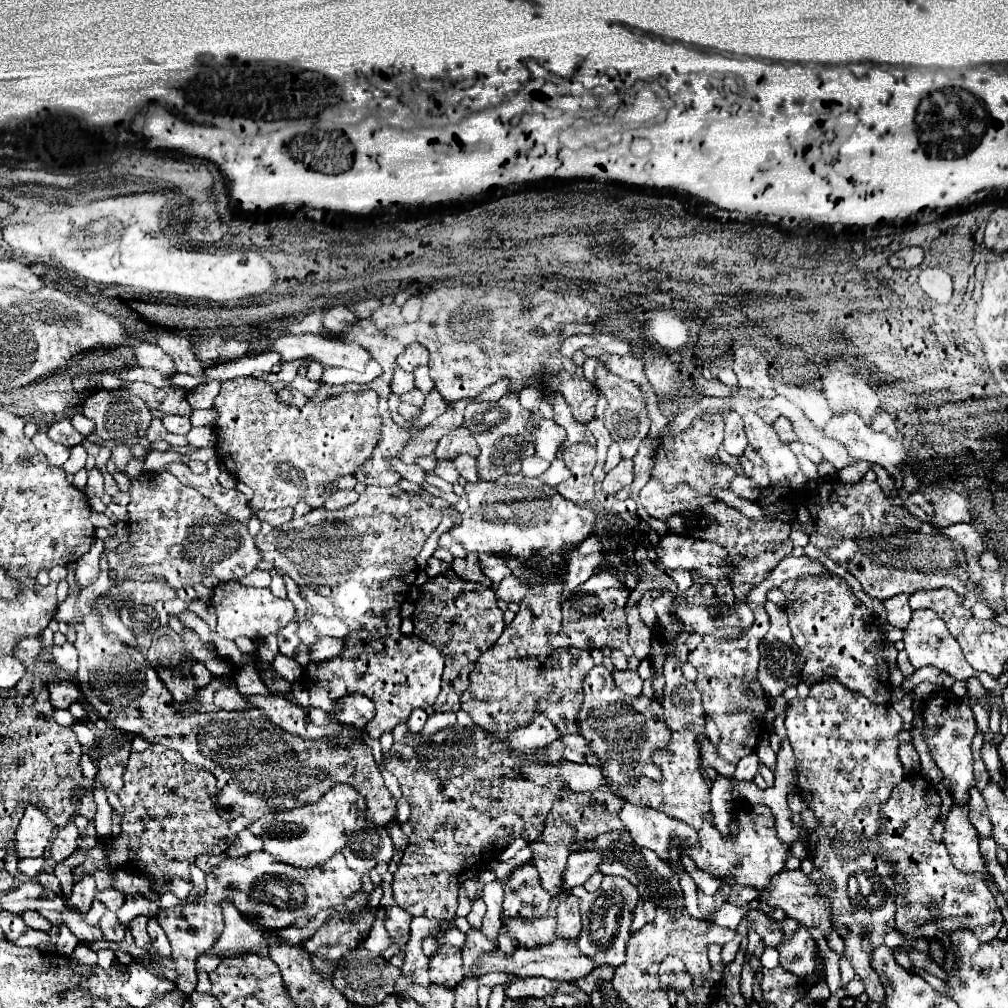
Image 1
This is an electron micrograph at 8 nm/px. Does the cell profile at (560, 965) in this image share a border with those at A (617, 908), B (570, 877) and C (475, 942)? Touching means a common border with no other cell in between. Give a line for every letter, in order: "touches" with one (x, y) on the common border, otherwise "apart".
A: touches (588, 957)
B: apart
C: touches (481, 956)

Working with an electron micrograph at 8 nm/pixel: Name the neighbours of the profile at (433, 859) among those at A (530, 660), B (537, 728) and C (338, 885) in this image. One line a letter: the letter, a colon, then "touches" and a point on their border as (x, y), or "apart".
A: touches (477, 724)
B: touches (521, 752)
C: apart

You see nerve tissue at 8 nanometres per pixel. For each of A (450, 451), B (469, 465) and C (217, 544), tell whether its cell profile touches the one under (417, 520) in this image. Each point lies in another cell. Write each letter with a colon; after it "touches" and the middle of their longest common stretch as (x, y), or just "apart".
A: apart
B: apart
C: touches (257, 548)

